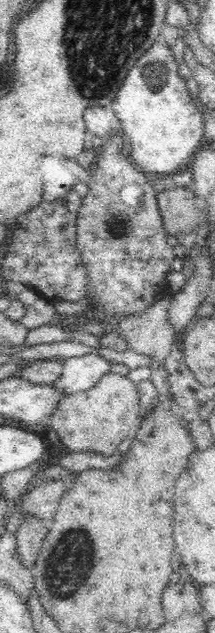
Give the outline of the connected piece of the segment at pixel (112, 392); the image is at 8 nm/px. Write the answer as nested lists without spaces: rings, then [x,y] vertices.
[[[118,373],[104,375],[98,385],[86,391],[68,394],[50,415],[52,429],[68,451],[96,451],[102,455],[114,455],[118,445],[126,440],[128,433],[140,423],[141,403],[137,383]]]

